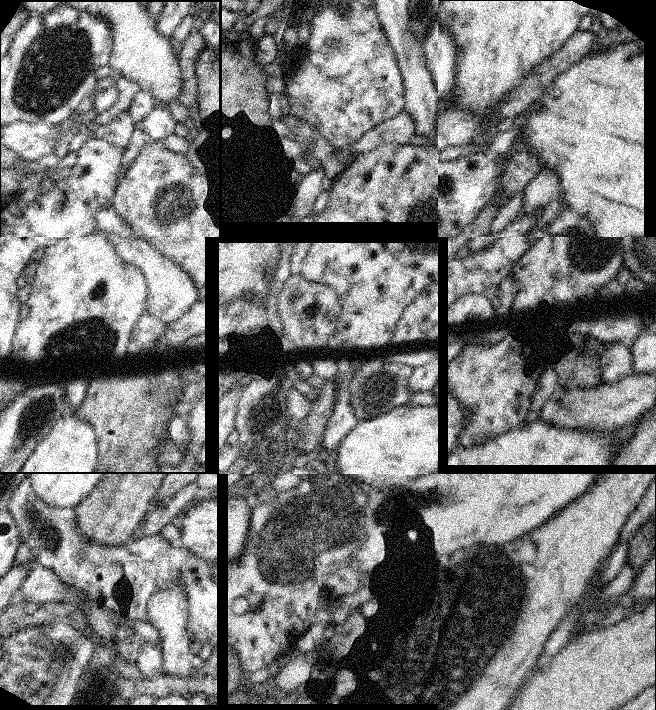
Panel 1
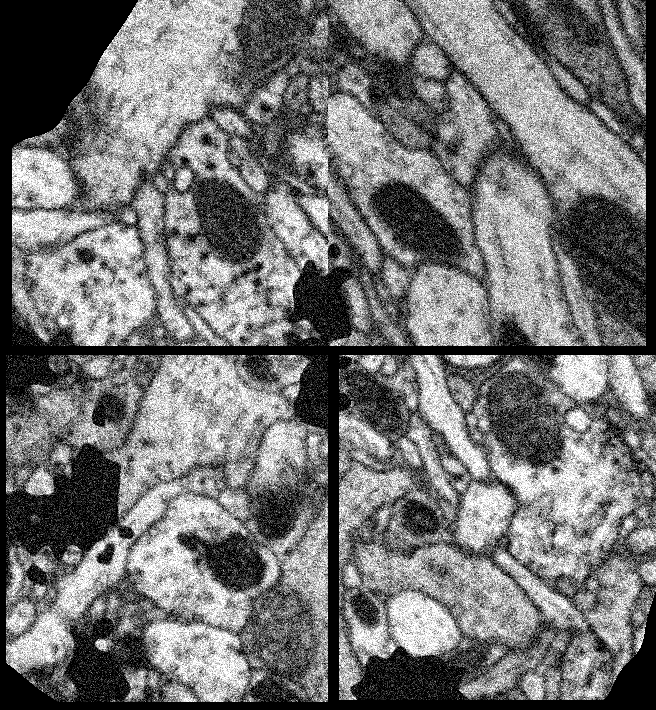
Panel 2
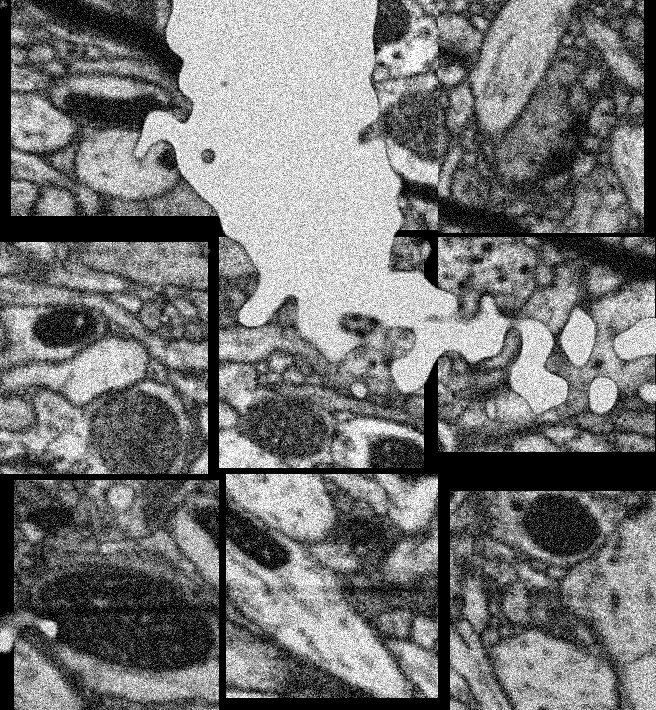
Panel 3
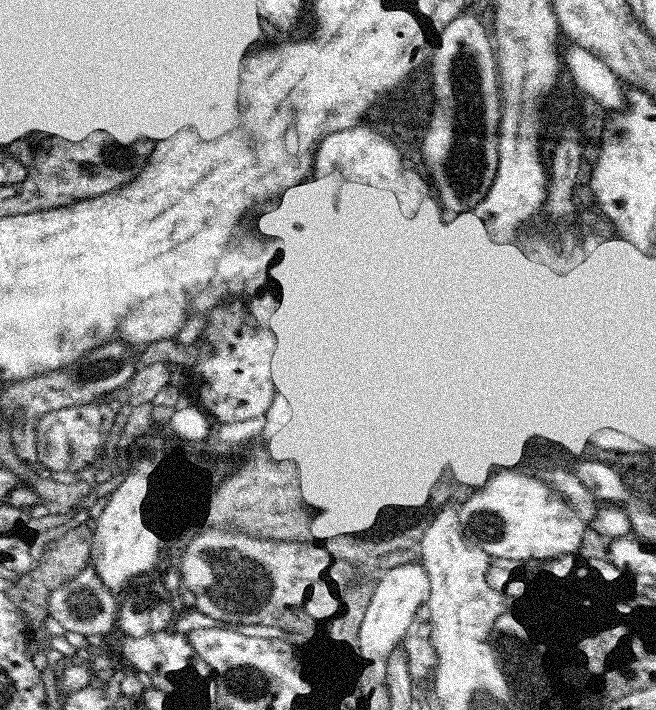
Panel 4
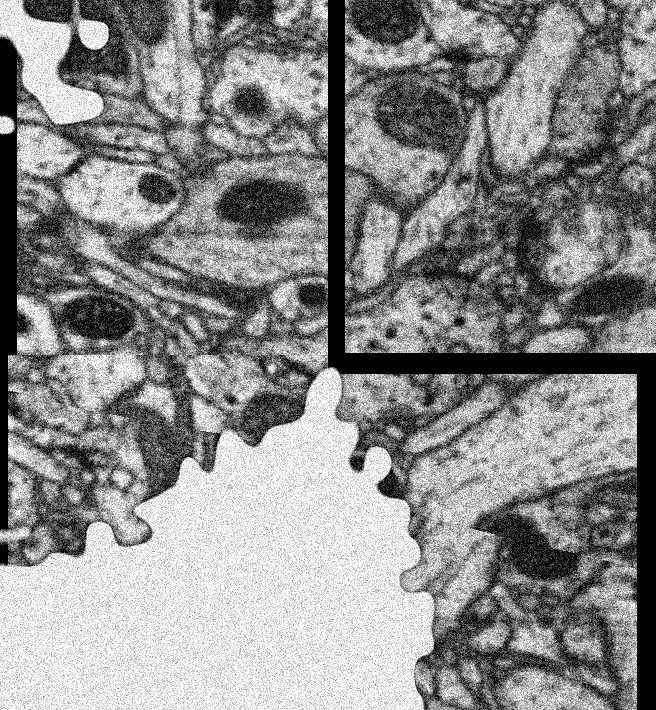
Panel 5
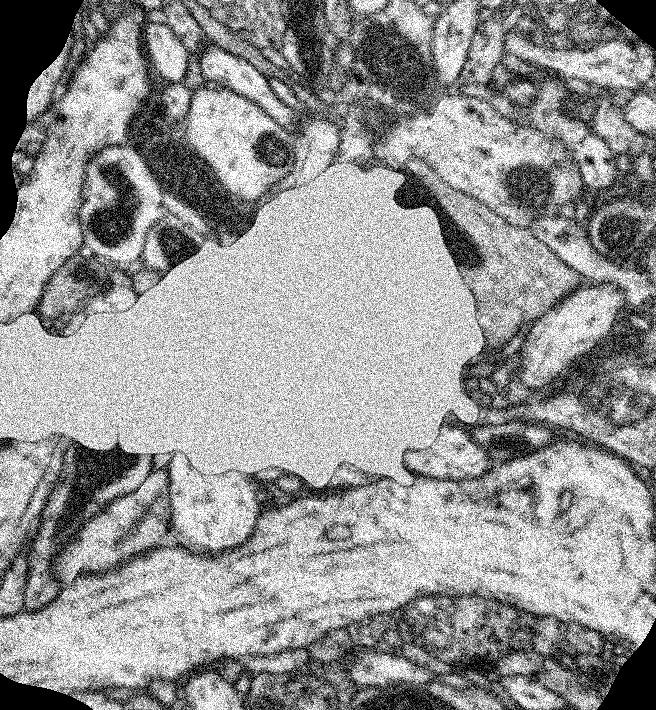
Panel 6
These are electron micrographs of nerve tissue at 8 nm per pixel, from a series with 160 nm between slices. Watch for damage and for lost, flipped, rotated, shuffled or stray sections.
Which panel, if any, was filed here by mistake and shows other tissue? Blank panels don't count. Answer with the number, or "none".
none

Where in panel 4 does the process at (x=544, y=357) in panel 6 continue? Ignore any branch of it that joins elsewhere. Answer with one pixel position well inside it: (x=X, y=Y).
(x=126, y=542)

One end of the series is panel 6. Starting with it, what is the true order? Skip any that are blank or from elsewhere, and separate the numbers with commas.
6, 4, 5, 3, 1, 2

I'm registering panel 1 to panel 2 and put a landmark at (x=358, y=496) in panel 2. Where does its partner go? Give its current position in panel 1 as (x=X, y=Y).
(x=165, y=379)

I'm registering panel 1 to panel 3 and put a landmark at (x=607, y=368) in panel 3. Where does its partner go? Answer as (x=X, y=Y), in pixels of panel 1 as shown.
(x=496, y=141)

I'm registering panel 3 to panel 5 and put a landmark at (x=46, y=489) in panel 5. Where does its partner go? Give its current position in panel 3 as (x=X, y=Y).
(x=42, y=504)

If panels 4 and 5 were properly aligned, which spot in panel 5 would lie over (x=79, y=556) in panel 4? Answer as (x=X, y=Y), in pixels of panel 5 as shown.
(x=566, y=122)

